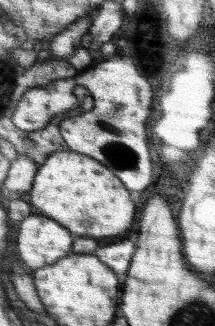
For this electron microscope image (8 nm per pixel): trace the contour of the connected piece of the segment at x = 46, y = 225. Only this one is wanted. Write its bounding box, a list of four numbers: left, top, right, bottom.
[18,213,72,270]

